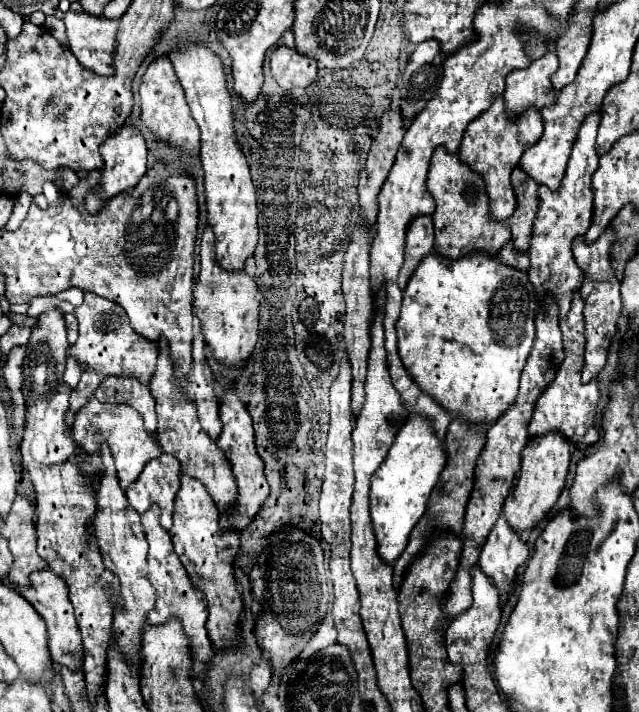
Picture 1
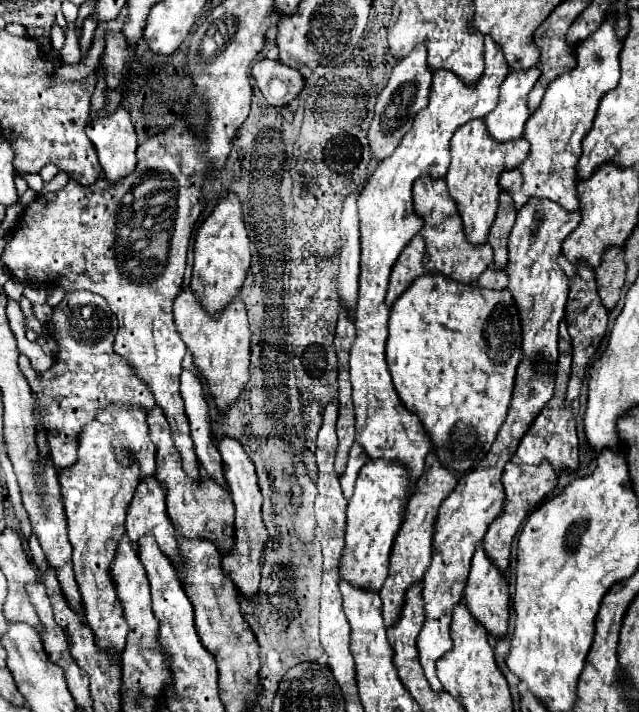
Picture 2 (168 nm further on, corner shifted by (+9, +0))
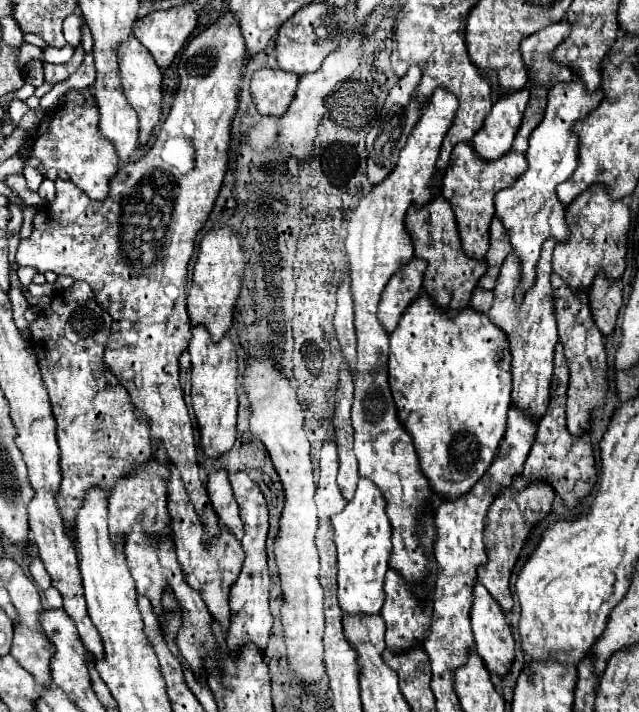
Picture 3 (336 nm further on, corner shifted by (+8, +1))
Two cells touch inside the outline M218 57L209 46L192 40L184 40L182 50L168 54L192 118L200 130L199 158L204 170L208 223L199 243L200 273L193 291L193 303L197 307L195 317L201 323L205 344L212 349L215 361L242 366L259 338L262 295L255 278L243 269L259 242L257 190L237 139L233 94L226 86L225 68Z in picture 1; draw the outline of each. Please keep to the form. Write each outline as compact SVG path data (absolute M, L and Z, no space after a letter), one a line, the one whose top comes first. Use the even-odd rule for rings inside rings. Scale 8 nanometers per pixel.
M184 40L182 50L168 54L174 73L184 90L184 97L192 118L200 130L199 158L204 170L207 224L213 228L216 261L224 270L245 268L246 259L254 253L259 242L257 230L257 190L251 178L248 160L238 142L232 96L226 86L222 60L204 43Z
M206 224L204 232L200 238L200 273L195 282L193 291L193 303L197 307L195 311L196 320L201 323L201 330L205 344L212 349L211 354L215 361L221 362L228 366L242 366L247 358L250 357L259 338L259 314L262 295L255 278L248 276L244 269L228 271L224 270L216 261L216 247L213 228Z

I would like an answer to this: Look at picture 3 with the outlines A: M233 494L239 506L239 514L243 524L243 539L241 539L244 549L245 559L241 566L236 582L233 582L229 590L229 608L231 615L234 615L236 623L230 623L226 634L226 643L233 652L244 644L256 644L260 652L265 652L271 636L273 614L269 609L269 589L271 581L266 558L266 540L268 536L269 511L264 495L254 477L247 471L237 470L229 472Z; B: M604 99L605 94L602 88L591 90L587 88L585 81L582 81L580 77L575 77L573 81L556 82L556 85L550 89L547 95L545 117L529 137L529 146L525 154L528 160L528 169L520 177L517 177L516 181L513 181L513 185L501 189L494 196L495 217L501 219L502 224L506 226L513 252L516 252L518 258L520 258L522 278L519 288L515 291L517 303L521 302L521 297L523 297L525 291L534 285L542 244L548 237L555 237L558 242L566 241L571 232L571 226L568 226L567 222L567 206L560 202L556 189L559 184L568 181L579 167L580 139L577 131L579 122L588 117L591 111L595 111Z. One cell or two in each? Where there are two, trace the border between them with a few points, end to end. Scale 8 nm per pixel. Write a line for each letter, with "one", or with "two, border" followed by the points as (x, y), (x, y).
A: one
B: one

